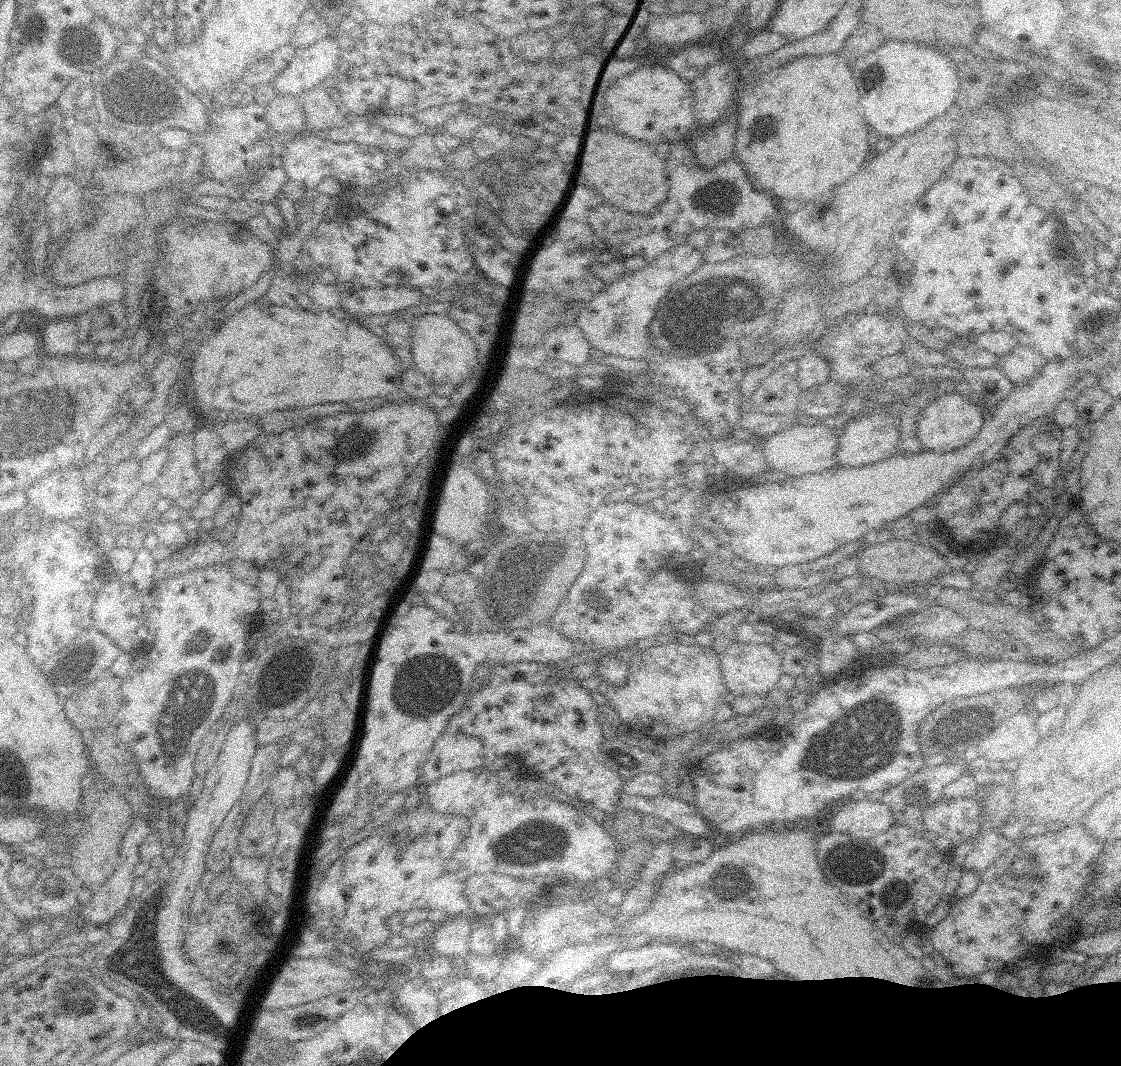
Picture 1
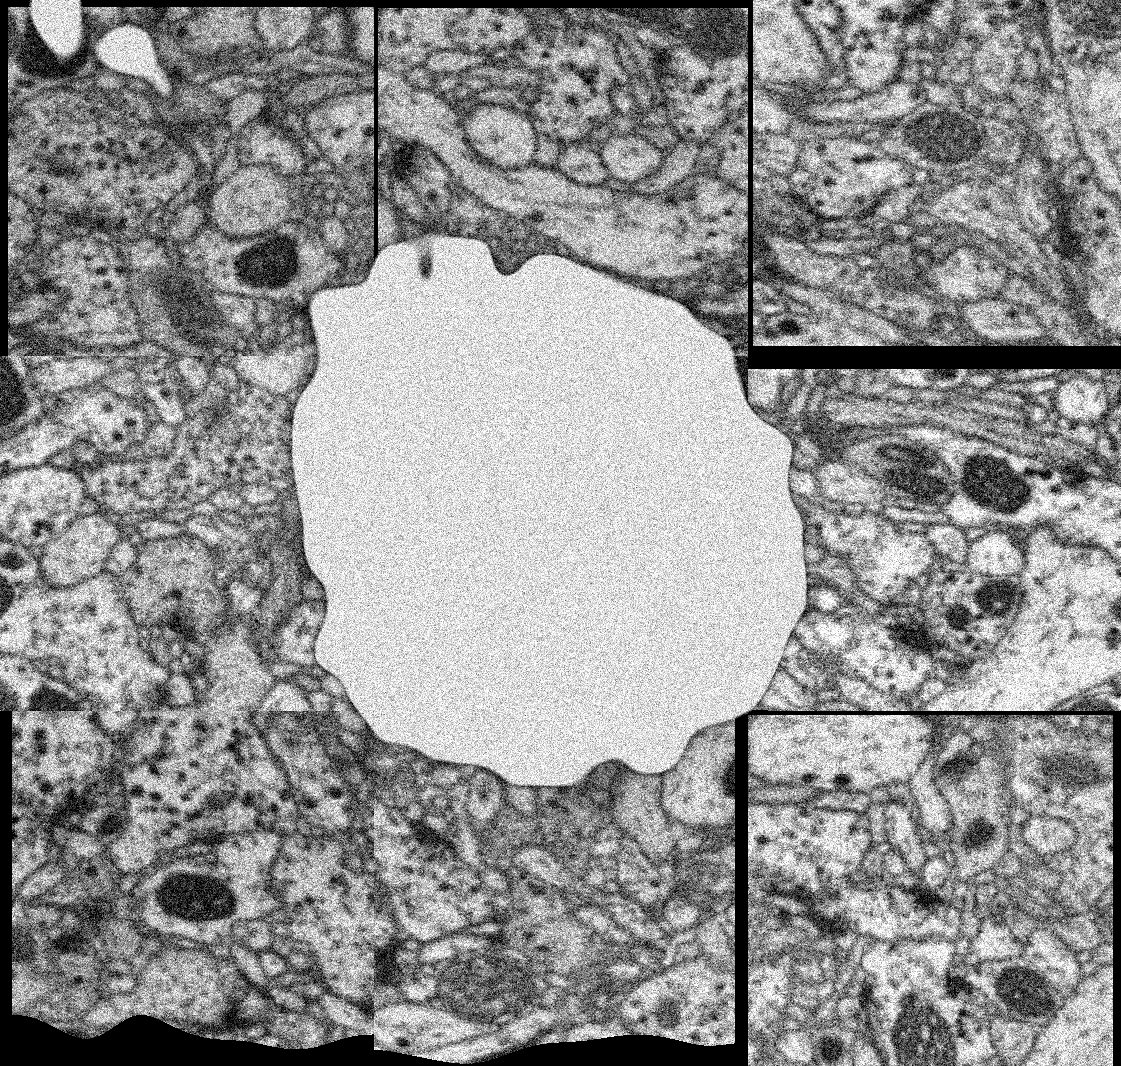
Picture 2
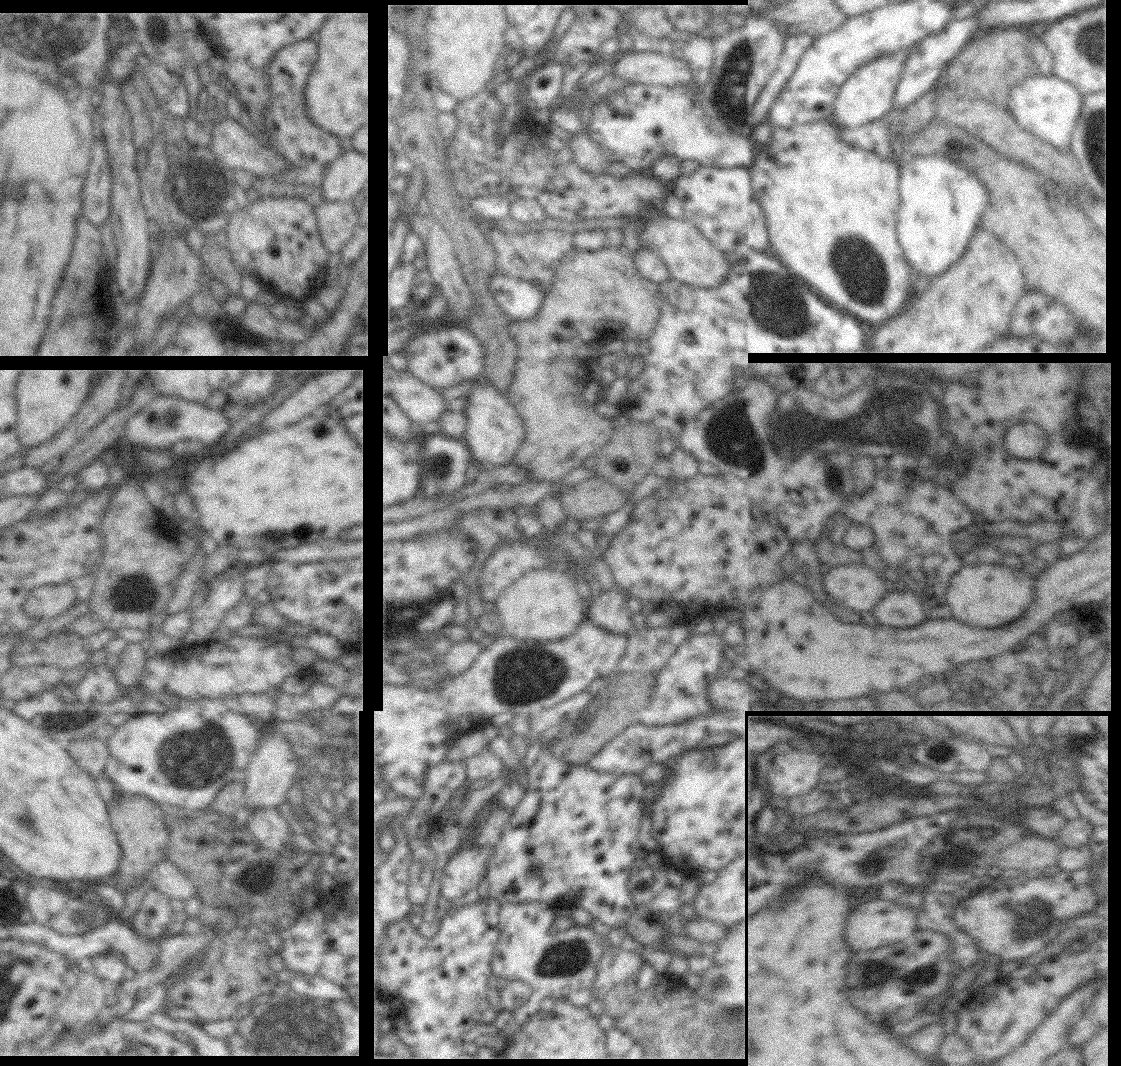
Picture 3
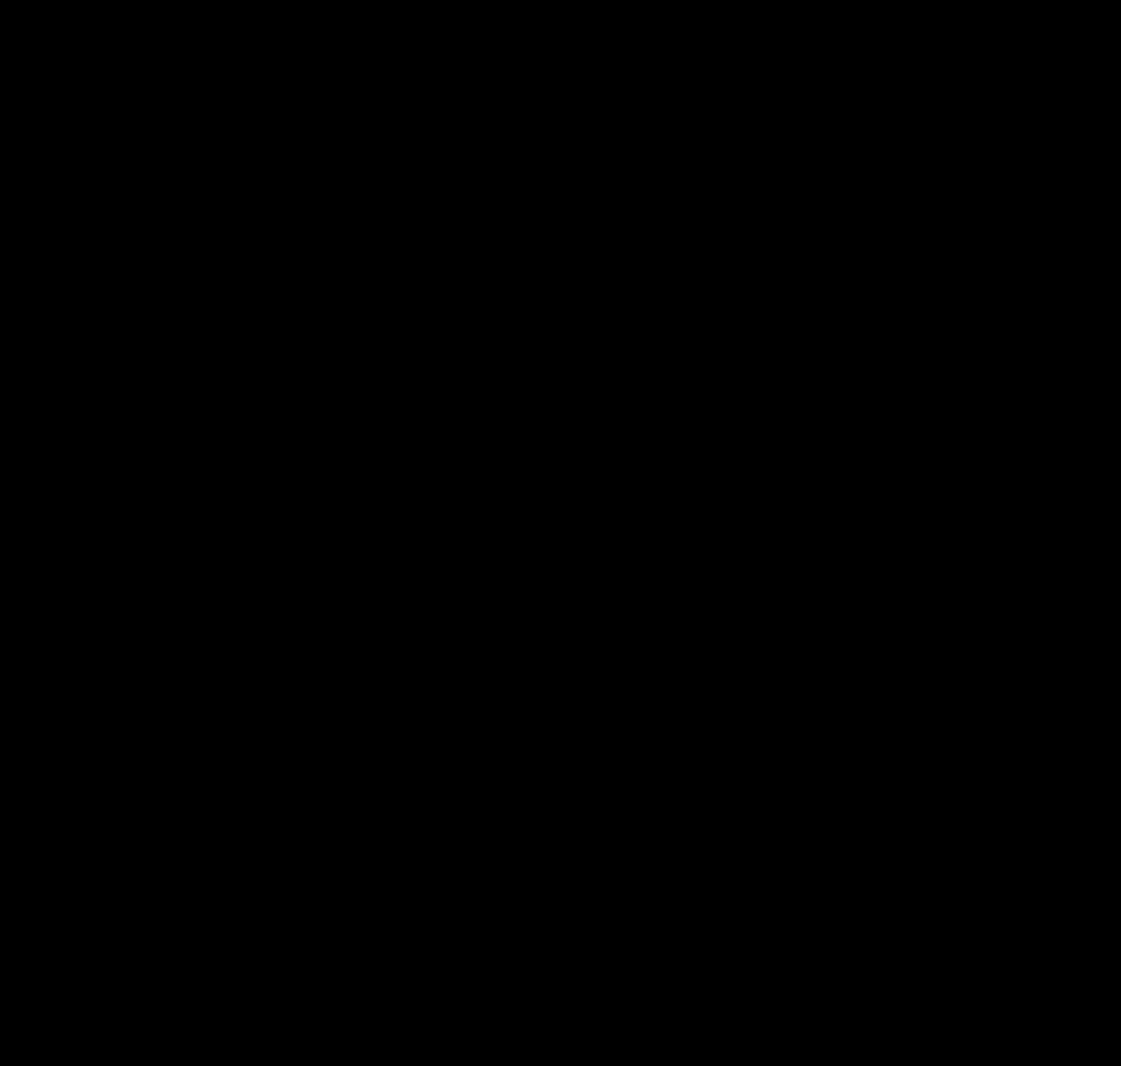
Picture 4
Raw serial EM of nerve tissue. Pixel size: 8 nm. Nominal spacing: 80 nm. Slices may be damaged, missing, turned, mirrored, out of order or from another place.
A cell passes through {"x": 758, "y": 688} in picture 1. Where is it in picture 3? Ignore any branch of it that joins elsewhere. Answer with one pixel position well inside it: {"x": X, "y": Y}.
{"x": 794, "y": 775}

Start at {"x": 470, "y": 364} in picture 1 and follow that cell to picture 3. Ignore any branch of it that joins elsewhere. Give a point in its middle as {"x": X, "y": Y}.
{"x": 495, "y": 431}

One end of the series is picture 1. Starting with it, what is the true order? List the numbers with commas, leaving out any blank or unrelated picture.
1, 2, 3

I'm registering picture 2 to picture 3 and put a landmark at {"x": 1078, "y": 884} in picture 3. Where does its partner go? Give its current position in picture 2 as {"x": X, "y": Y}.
{"x": 809, "y": 519}

